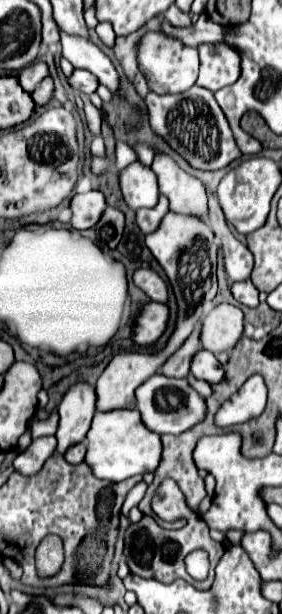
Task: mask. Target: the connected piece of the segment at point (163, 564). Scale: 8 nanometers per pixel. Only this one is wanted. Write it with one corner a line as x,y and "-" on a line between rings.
188,512
188,524
180,530
164,530
160,528
154,518
150,516
142,516
142,520
138,524
130,524
128,530
126,530
126,536
124,536
124,556
126,556
126,562
130,566
130,572
136,574
136,576
142,576
142,578
154,578
154,580
160,580
164,584
172,584
176,578
182,578
186,580
188,584
192,584
194,588
198,590
208,590
212,586
212,580
214,580
214,572
210,572
210,576
202,582
198,580
192,580
184,568
184,558
188,556
188,552
192,550
198,550
198,548
204,548
208,554
210,554
210,564
212,568
218,564
218,560
222,558
224,554
224,546
214,542
208,534
208,526
202,518
198,516
192,516
192,512

